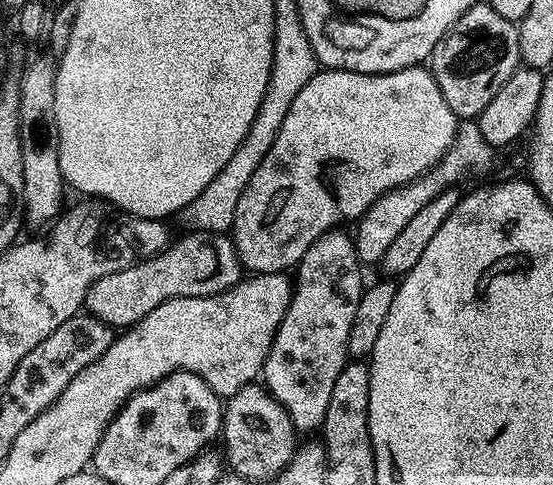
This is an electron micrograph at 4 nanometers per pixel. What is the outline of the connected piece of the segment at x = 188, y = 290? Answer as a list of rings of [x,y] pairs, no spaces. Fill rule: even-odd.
[[[193,230],[185,234],[160,254],[100,278],[88,290],[85,311],[115,330],[125,330],[172,298],[215,296],[243,279],[244,269],[229,235]]]

